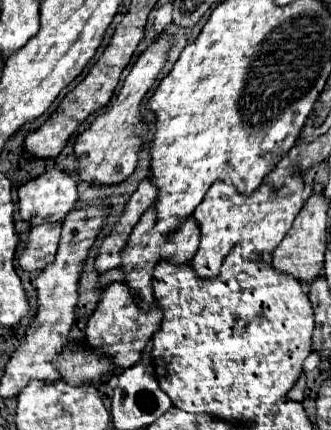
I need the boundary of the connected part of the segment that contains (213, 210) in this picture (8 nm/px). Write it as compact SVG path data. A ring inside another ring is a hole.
M293 173L293 177L287 177L283 187L279 187L277 191L273 189L273 185L265 183L251 195L243 195L227 181L215 181L201 205L197 205L197 209L193 211L193 217L197 219L201 229L201 243L191 263L197 269L199 277L215 277L219 273L221 261L237 243L241 243L243 255L247 259L271 253L281 243L281 237L285 237L285 233L291 229L291 223L301 207L303 173Z

